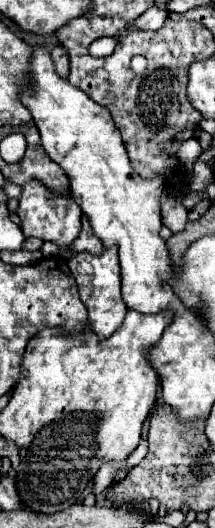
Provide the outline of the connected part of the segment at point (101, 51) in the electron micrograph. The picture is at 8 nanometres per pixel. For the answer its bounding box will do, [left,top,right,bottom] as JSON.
[88,36,114,58]

